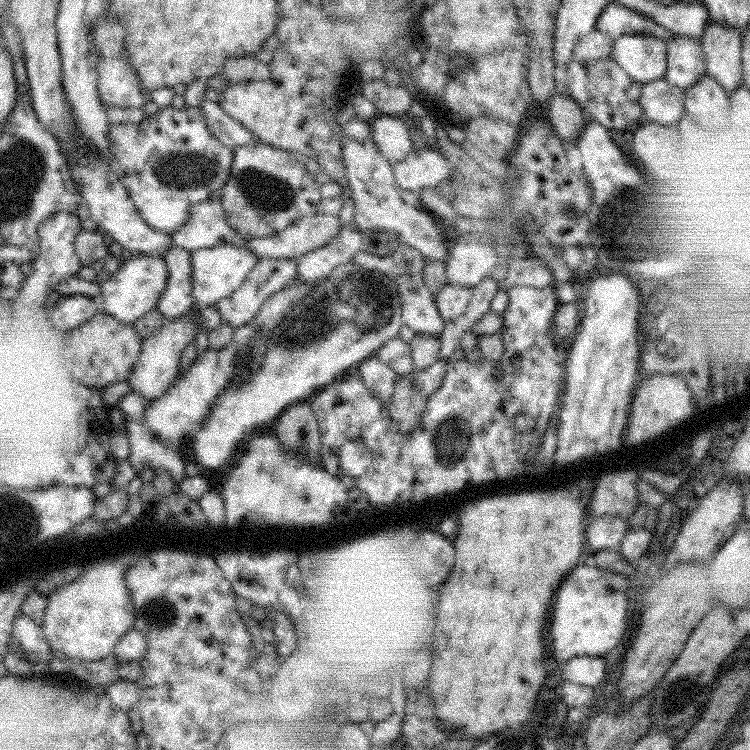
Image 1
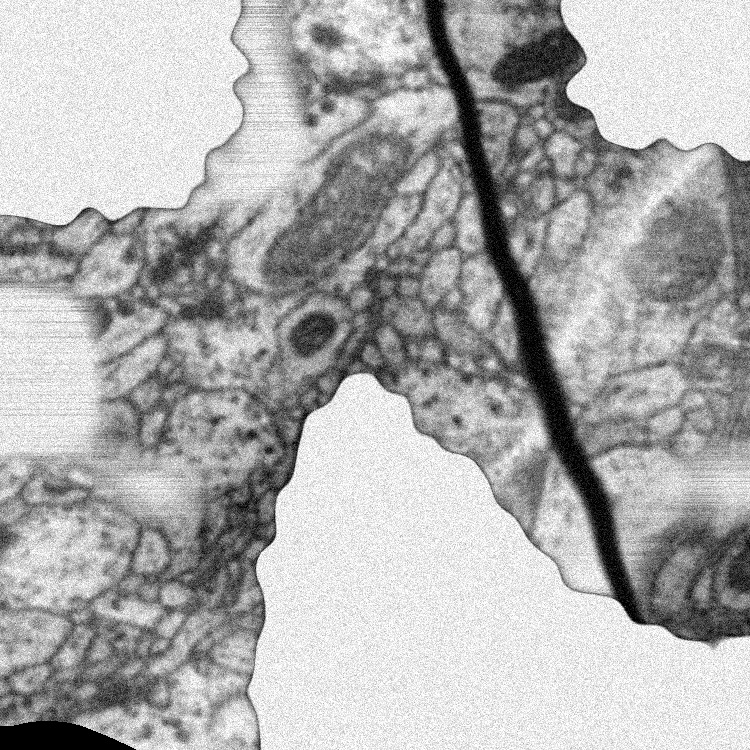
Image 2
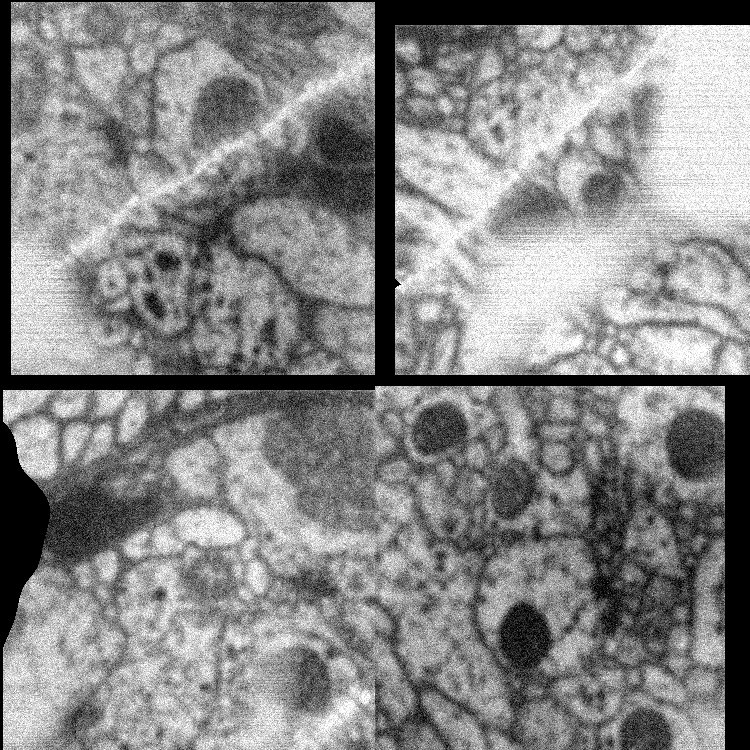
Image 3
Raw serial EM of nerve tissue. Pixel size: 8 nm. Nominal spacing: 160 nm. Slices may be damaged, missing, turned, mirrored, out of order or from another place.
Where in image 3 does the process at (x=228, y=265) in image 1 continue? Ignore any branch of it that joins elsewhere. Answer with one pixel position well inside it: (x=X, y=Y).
(x=700, y=272)

